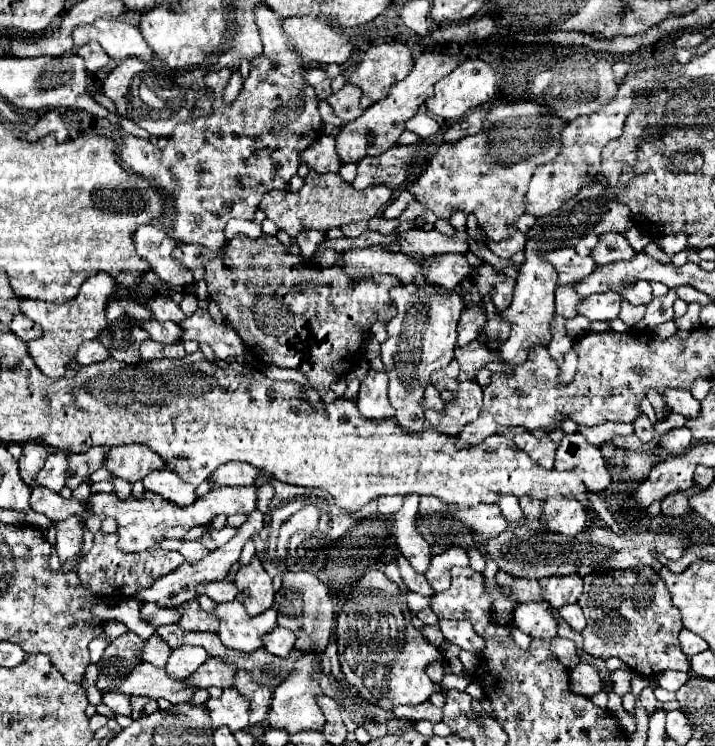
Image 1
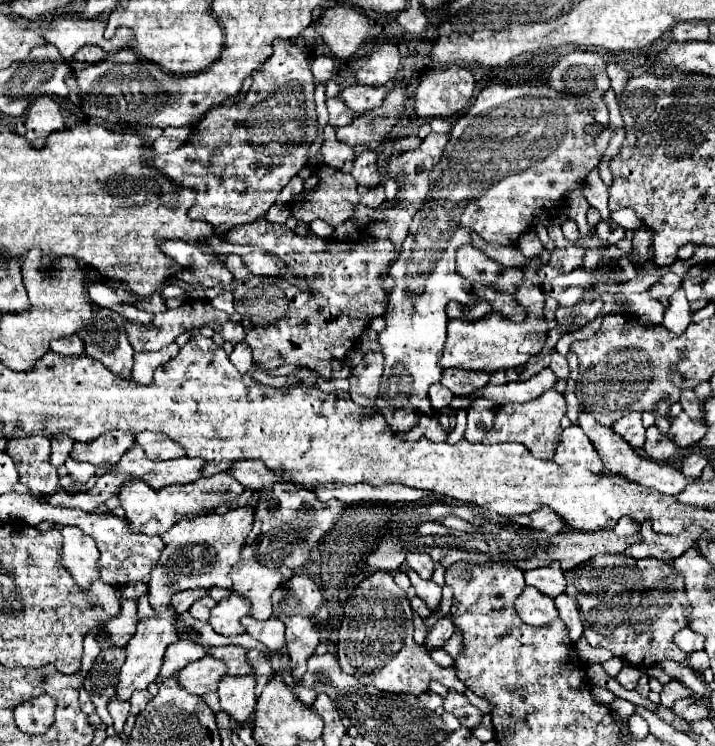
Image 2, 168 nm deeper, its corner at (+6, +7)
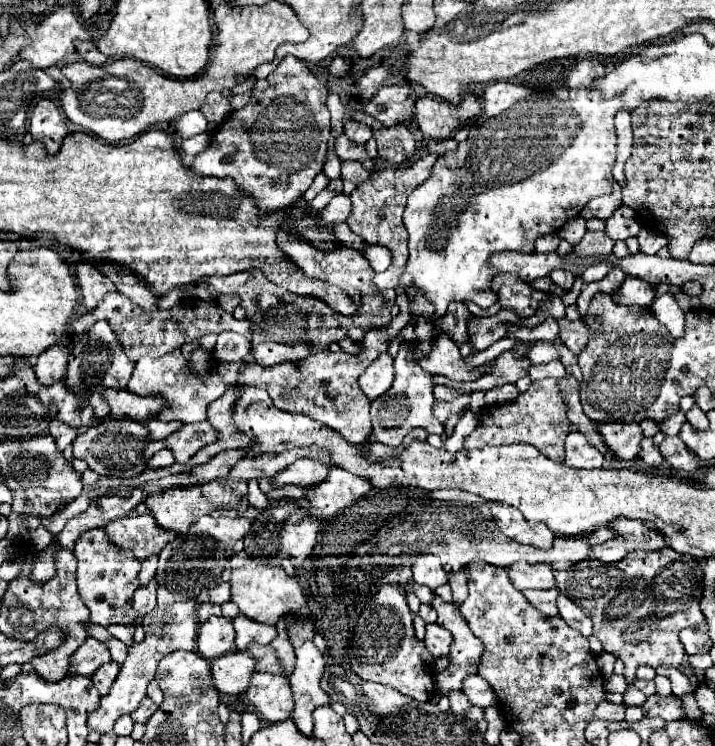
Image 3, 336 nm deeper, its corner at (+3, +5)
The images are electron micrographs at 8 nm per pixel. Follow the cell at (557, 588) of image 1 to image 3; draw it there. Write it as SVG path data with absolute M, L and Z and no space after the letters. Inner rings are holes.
M516 562L508 566L510 578L518 590L536 588L536 590L550 590L556 588L554 570L550 564L528 564L528 562Z

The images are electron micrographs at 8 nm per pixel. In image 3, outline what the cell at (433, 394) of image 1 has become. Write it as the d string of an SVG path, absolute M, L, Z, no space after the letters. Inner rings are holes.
M436 386L434 388L434 396L436 396L438 402L450 402L456 396L460 396L460 392L454 390L454 388L448 388L448 386Z

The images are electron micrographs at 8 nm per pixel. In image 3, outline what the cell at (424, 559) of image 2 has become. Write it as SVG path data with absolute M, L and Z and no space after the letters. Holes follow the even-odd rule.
M424 554L414 566L412 566L412 572L414 572L414 582L418 584L424 584L428 586L430 590L434 590L436 586L444 584L448 580L442 564L440 564L440 558L434 556L434 554Z

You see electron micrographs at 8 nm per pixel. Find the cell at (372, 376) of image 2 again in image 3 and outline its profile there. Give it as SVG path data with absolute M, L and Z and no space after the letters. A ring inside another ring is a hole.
M384 352L380 354L368 368L366 372L358 378L362 392L366 394L368 400L376 400L380 394L384 394L394 380L394 368L392 368L392 358Z

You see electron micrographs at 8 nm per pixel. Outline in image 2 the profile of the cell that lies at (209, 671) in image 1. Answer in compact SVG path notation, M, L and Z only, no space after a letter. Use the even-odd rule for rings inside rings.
M221 646L221 648L209 648L209 654L219 660L223 660L229 666L229 674L233 676L243 676L243 674L251 674L251 664L247 660L247 648L241 646Z

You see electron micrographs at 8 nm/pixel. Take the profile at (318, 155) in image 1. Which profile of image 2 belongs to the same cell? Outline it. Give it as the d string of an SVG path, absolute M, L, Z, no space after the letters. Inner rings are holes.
M325 126L325 140L323 140L323 146L321 146L321 152L323 152L323 160L327 166L331 168L341 168L345 160L353 160L355 158L355 152L351 146L343 144L337 140L335 132L333 132L333 126Z

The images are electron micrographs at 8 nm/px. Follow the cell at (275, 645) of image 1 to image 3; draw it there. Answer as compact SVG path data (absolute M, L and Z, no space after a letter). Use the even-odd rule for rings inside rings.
M242 614L236 616L234 626L236 626L236 648L238 650L246 648L250 642L258 642L258 644L266 646L276 636L276 626L254 622L254 620L250 620L250 618L242 616Z

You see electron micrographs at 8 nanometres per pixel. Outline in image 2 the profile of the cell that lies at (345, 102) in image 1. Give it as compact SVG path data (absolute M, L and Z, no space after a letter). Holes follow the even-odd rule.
M349 86L339 96L347 102L351 110L367 112L383 104L391 86Z

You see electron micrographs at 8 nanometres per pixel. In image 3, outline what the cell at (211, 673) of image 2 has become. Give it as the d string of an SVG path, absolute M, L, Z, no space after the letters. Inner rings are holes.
M228 652L212 660L210 678L214 688L226 696L238 696L246 690L250 682L250 674L254 674L254 658L240 652Z

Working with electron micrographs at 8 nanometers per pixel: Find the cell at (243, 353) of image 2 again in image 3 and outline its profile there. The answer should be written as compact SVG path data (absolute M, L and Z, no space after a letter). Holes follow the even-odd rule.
M172 350L172 352L164 354L162 358L150 358L150 356L140 358L136 362L134 374L132 374L126 388L134 394L140 394L140 396L162 394L170 402L170 406L168 406L168 410L162 412L160 420L166 420L166 422L168 420L200 422L200 420L206 420L206 404L220 398L228 386L234 386L234 382L238 382L238 374L240 374L244 364L246 364L244 360L238 360L234 364L220 364L218 374L214 378L210 378L210 382L198 382L198 378L186 378L186 382L184 382L182 366L186 366L186 360L184 360L180 350Z

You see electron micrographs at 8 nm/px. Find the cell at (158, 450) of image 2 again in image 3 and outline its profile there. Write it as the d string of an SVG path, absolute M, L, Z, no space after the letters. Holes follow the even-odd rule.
M210 422L184 424L182 430L170 434L164 442L166 448L174 454L176 464L186 464L202 446L216 440L216 430L212 430Z

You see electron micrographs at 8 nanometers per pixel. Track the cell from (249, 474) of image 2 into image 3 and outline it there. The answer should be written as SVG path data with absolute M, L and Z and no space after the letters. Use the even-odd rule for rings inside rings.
M300 458L294 464L286 466L284 470L276 472L274 478L260 478L260 490L264 494L276 490L276 488L284 488L288 484L298 484L298 486L316 486L322 480L326 480L328 474L328 466L312 460L312 458Z

